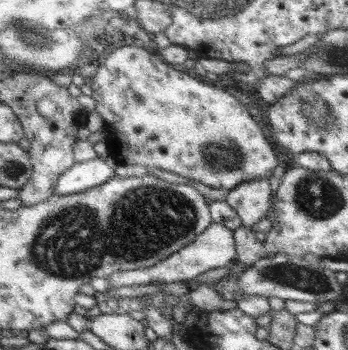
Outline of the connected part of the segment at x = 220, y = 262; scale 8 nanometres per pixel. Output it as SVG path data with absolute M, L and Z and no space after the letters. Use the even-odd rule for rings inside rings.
M214 223L206 232L198 236L198 239L194 240L192 244L172 254L172 256L166 258L164 261L149 268L117 272L110 281L116 283L118 288L130 287L132 285L158 285L158 283L186 282L186 280L193 280L199 275L210 271L210 269L226 267L231 261L236 260L237 257L236 231L232 231L232 229L228 229L228 227L220 225L220 223Z

